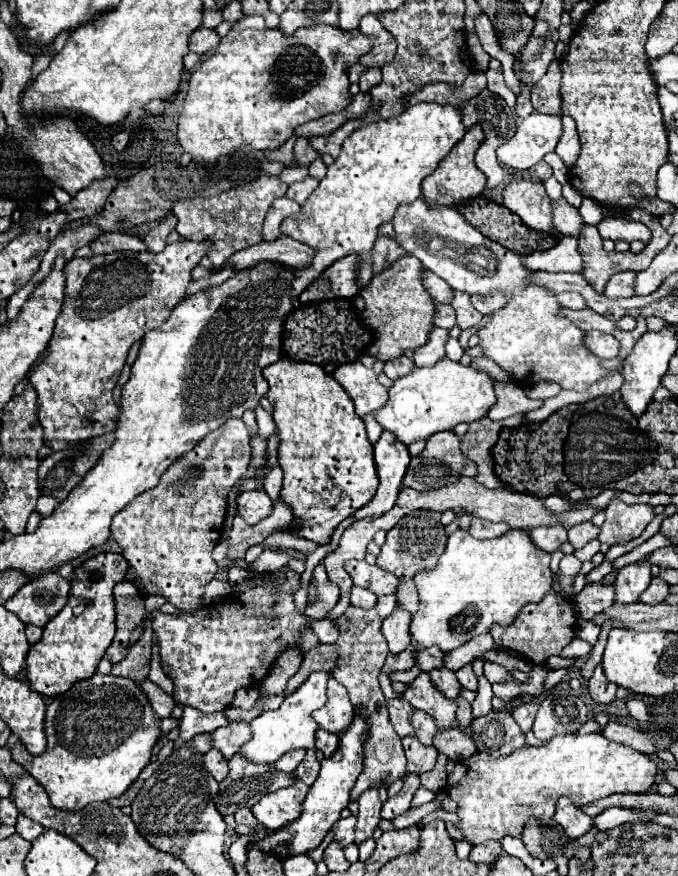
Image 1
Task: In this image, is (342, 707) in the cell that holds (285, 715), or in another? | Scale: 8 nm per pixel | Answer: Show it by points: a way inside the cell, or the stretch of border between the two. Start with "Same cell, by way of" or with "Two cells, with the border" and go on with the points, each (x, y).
Two cells, with the border (319, 729), (317, 722), (312, 718), (312, 714), (325, 706), (327, 702), (327, 683), (332, 677)

